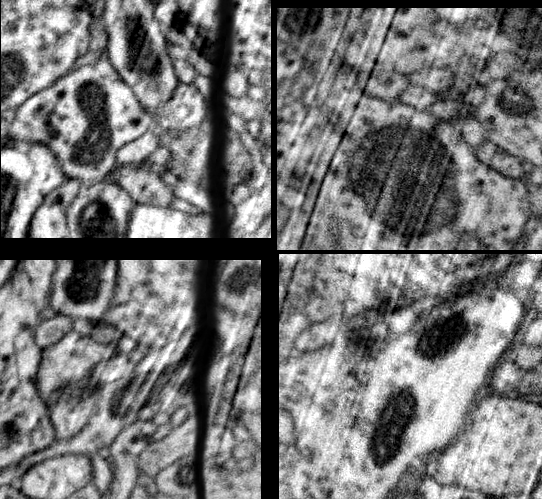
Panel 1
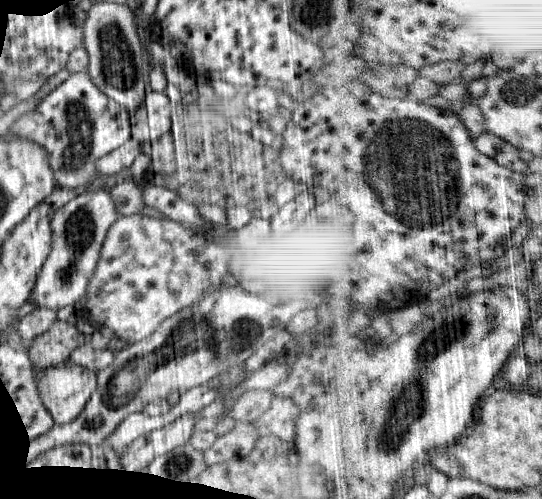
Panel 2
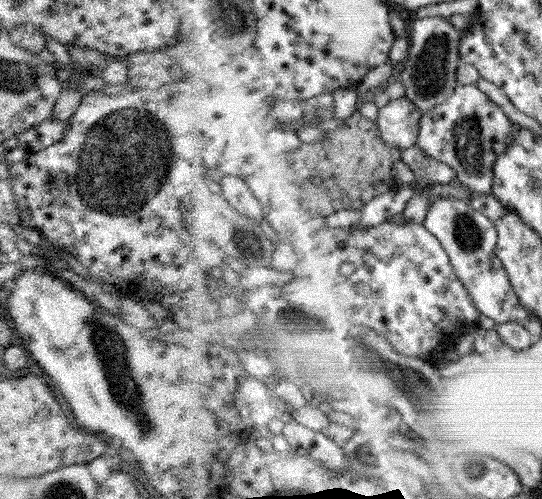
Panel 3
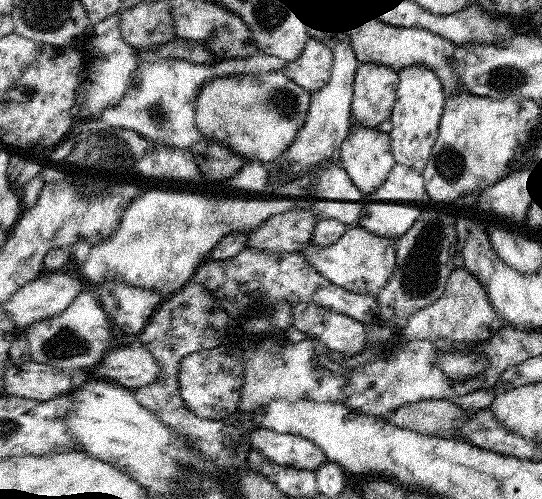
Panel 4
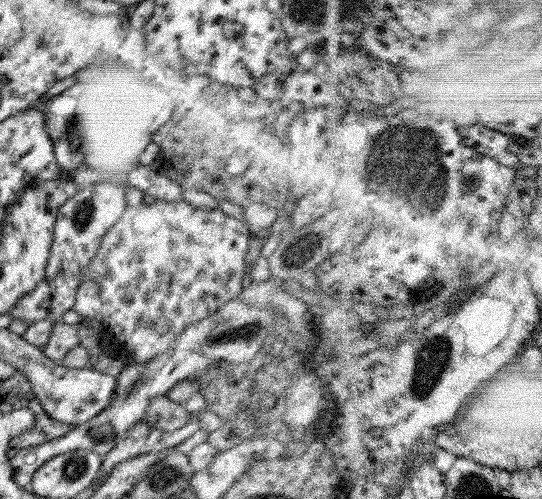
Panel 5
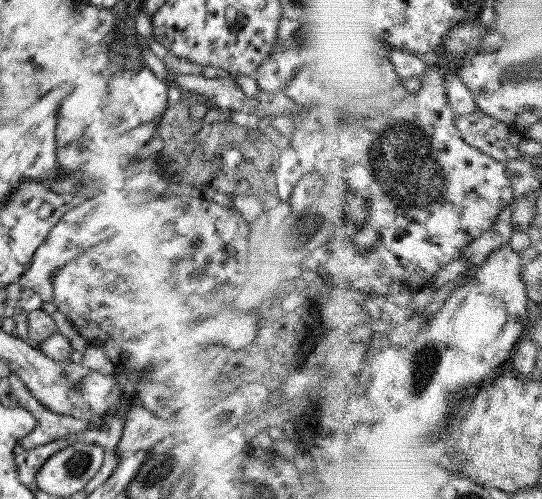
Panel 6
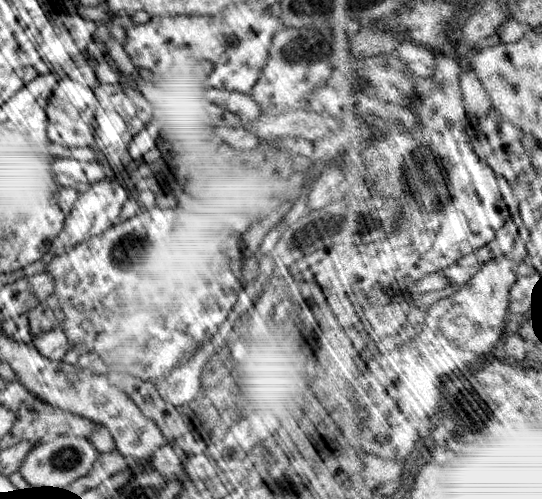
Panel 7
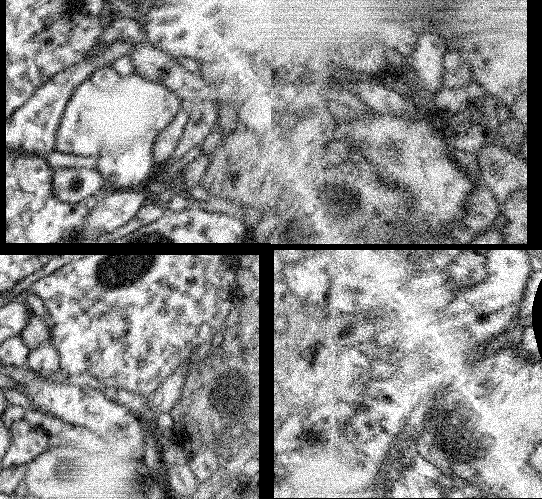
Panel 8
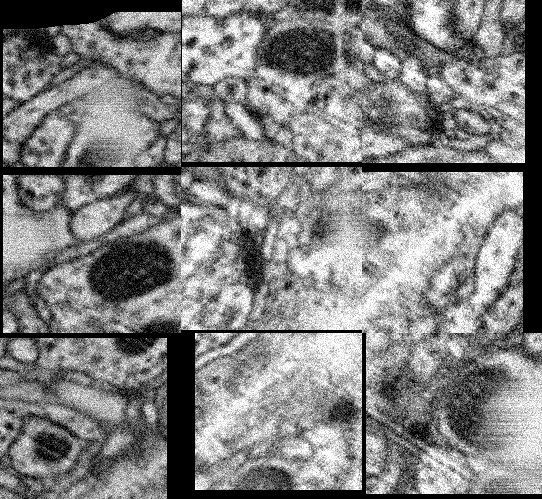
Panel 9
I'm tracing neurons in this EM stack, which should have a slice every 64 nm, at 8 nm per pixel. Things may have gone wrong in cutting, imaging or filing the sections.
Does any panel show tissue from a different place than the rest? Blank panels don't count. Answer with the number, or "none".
4

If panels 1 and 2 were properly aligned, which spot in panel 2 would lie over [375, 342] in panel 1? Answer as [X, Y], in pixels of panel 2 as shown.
[378, 338]

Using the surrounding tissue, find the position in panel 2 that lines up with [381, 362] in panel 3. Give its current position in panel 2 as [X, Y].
[164, 351]

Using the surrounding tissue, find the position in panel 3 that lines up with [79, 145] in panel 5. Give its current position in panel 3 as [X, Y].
[468, 156]

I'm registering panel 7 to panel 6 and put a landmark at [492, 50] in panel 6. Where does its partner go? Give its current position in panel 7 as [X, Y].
[506, 42]

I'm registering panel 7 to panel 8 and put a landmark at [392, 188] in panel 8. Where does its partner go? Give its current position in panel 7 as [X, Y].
[427, 214]

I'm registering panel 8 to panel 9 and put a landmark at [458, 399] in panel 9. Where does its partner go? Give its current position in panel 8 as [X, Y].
[442, 416]

